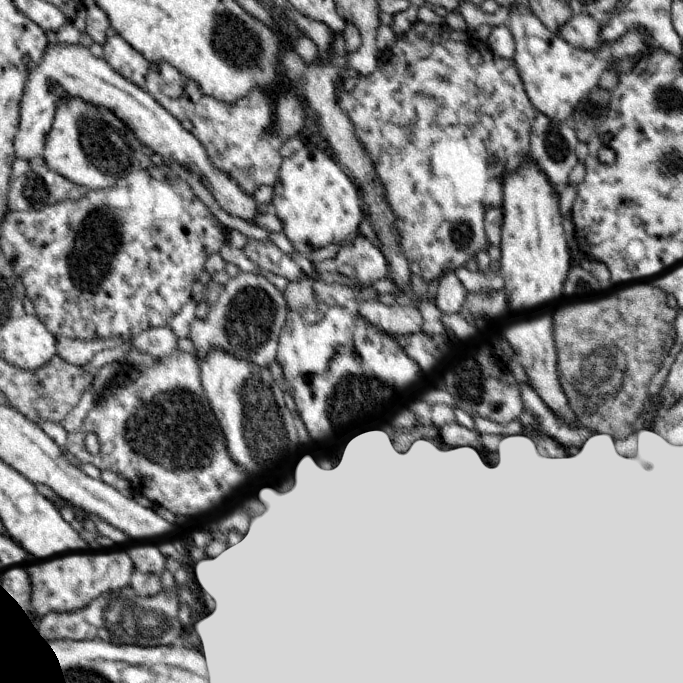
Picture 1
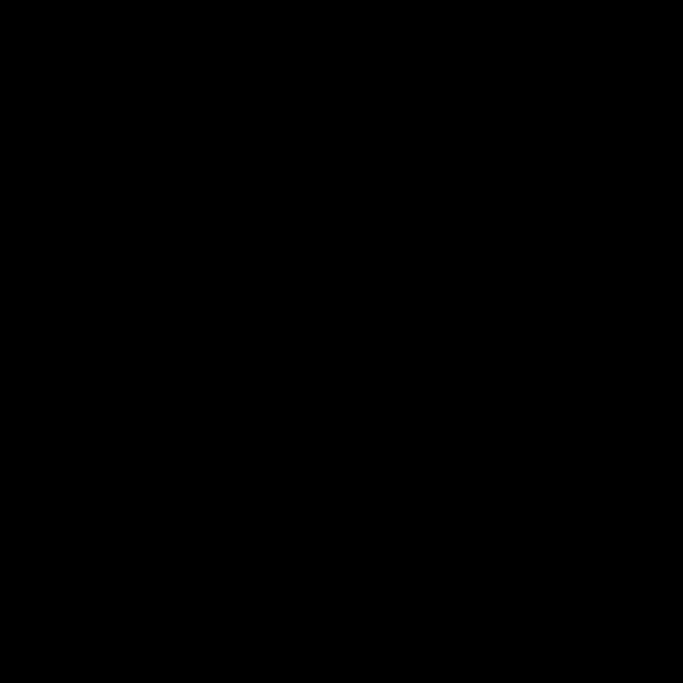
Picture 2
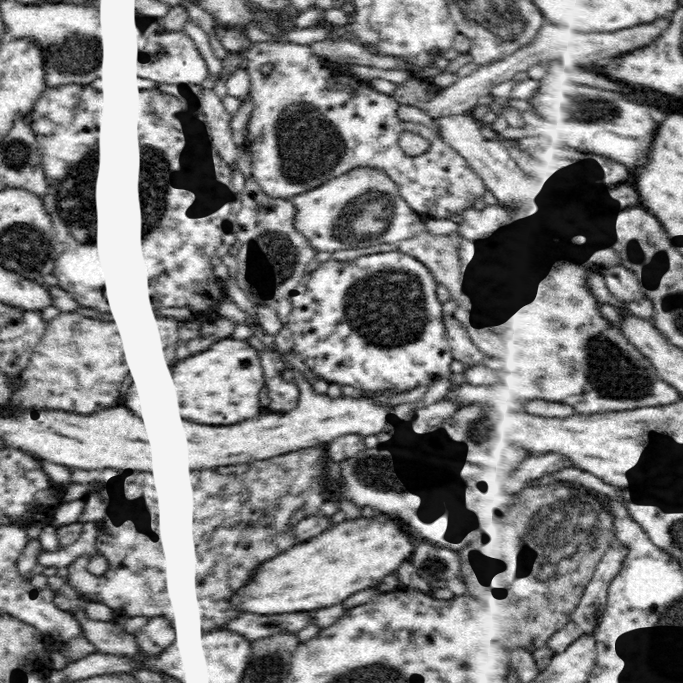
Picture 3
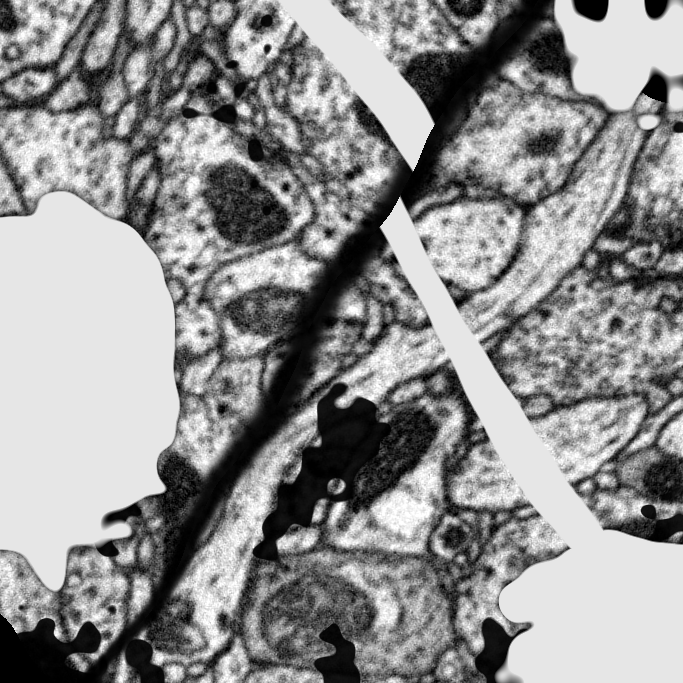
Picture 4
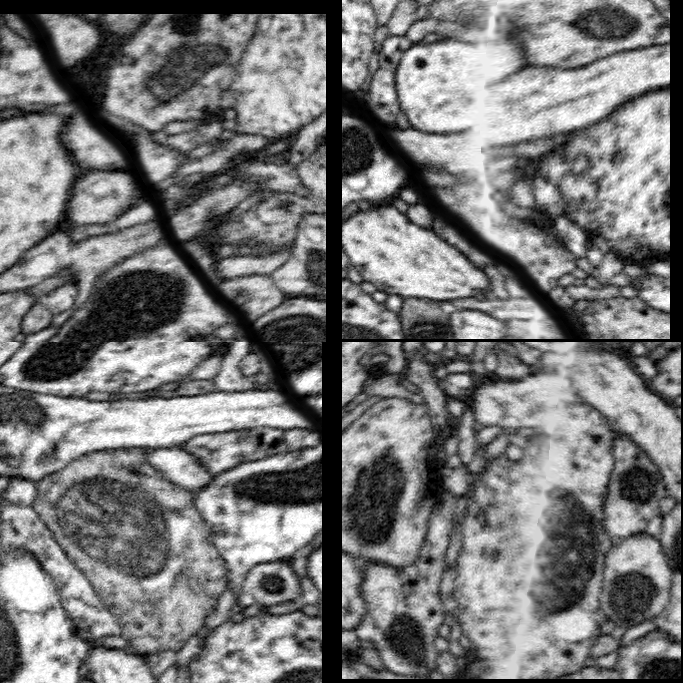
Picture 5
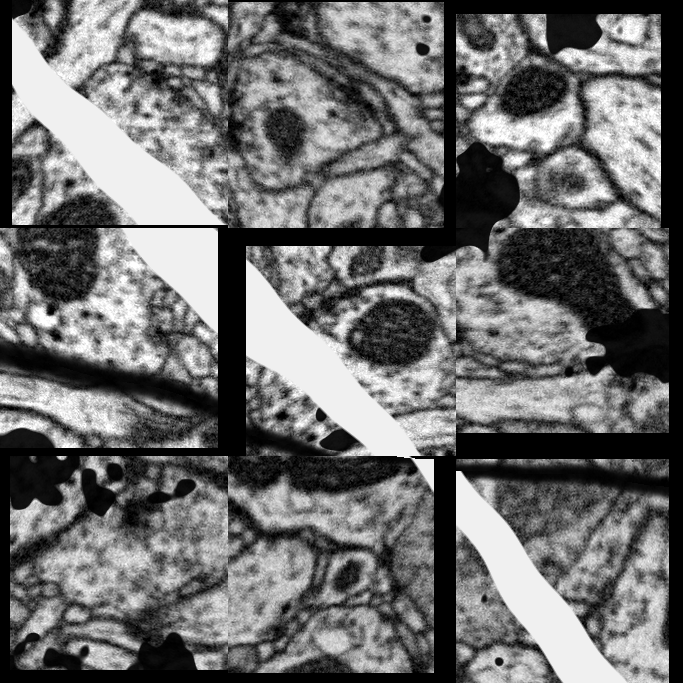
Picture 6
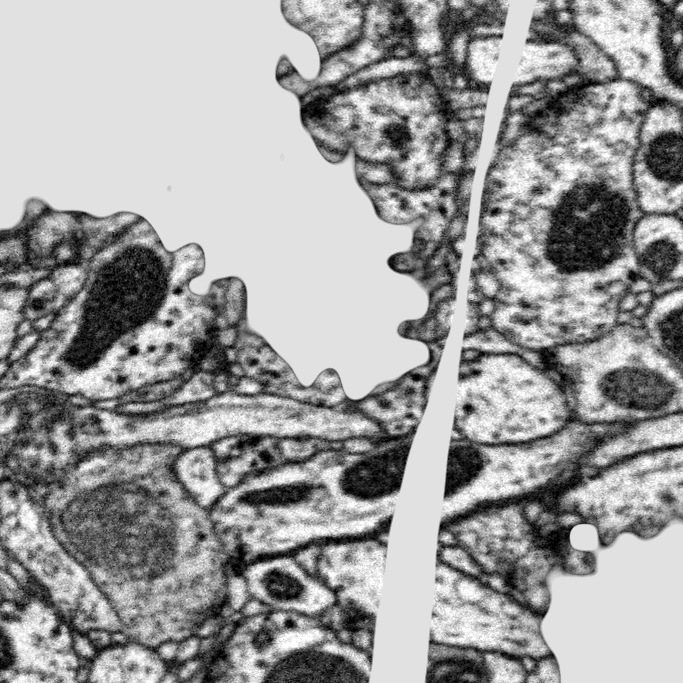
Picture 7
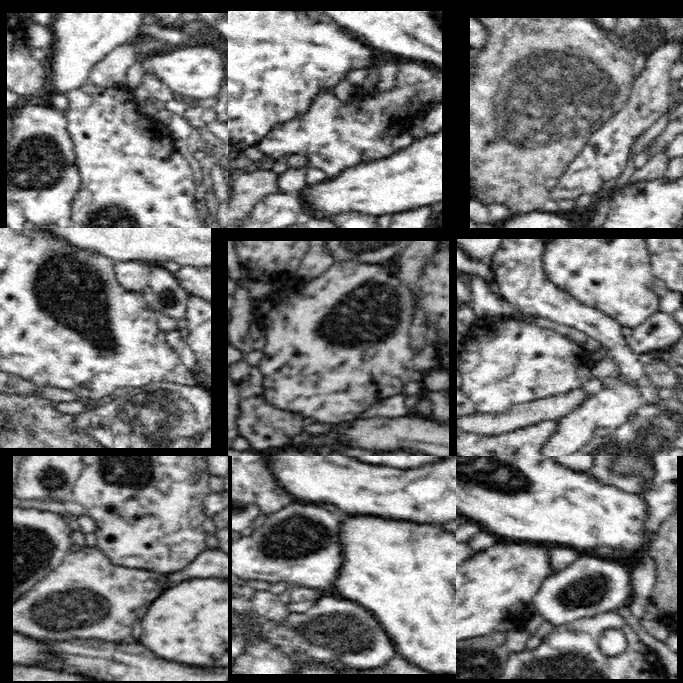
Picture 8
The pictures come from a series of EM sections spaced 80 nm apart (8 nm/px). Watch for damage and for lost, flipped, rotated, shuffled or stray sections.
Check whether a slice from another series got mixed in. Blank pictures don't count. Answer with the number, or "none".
none

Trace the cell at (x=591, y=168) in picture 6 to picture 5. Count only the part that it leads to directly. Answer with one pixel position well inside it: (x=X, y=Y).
(x=100, y=198)

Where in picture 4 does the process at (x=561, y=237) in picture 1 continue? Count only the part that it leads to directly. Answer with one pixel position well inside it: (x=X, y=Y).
(x=569, y=443)

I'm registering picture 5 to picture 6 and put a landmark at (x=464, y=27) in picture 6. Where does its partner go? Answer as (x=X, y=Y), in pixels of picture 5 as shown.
(x=203, y=64)

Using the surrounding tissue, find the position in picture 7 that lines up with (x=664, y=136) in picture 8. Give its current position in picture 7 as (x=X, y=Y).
(x=12, y=570)

